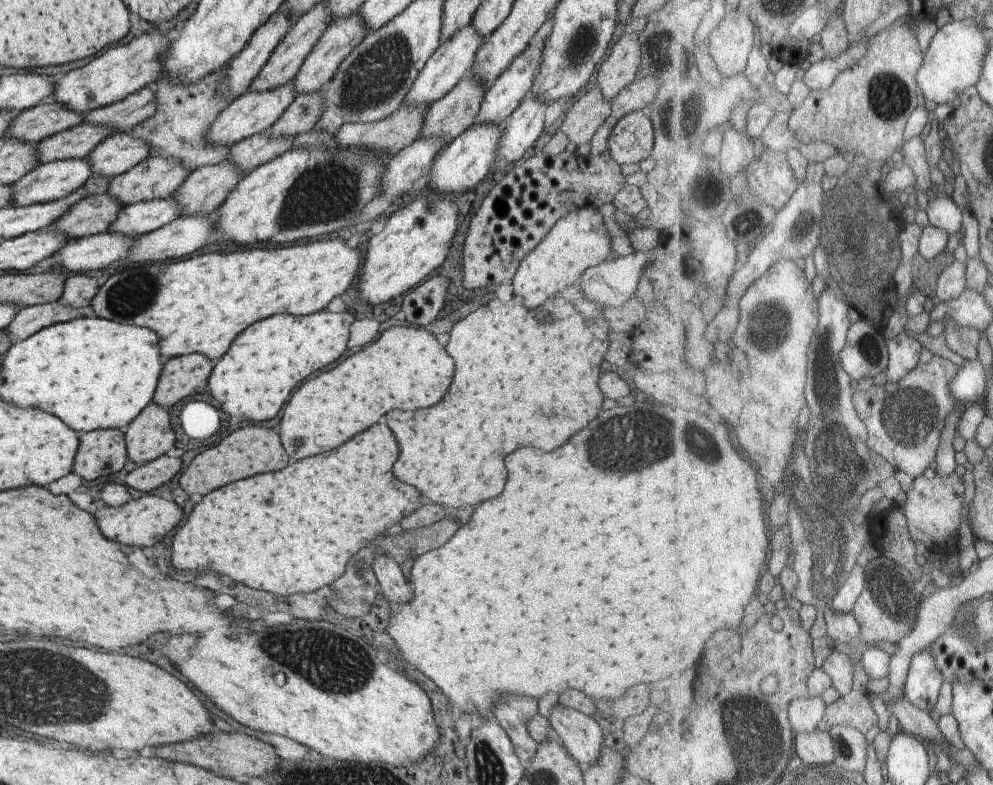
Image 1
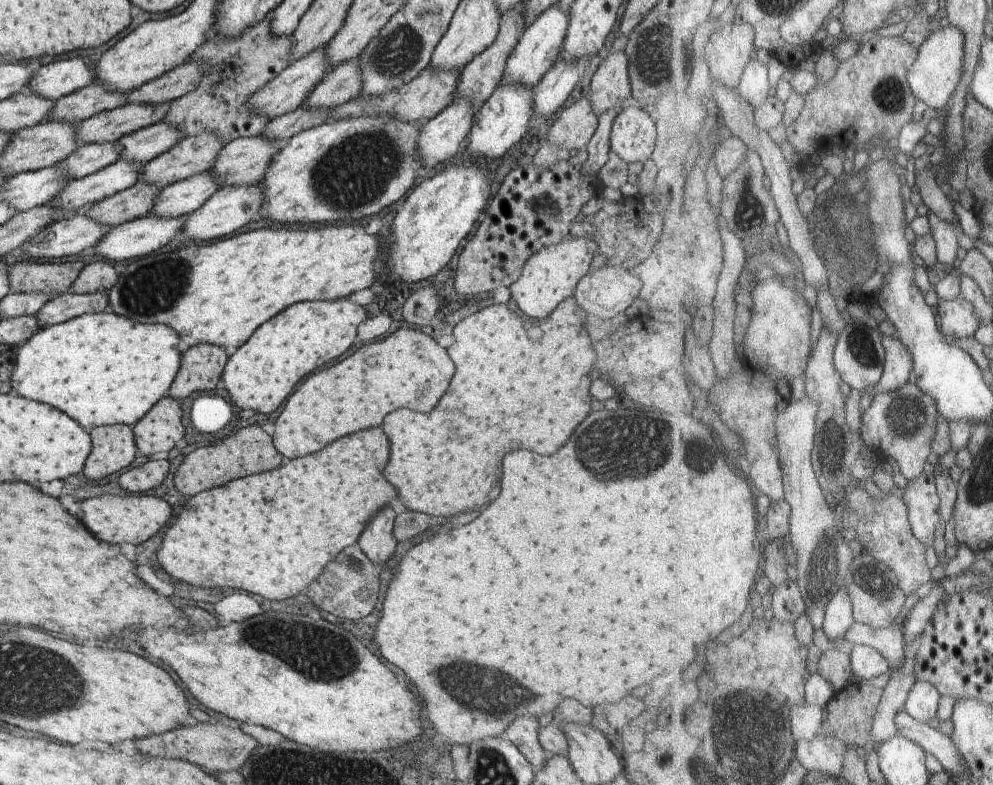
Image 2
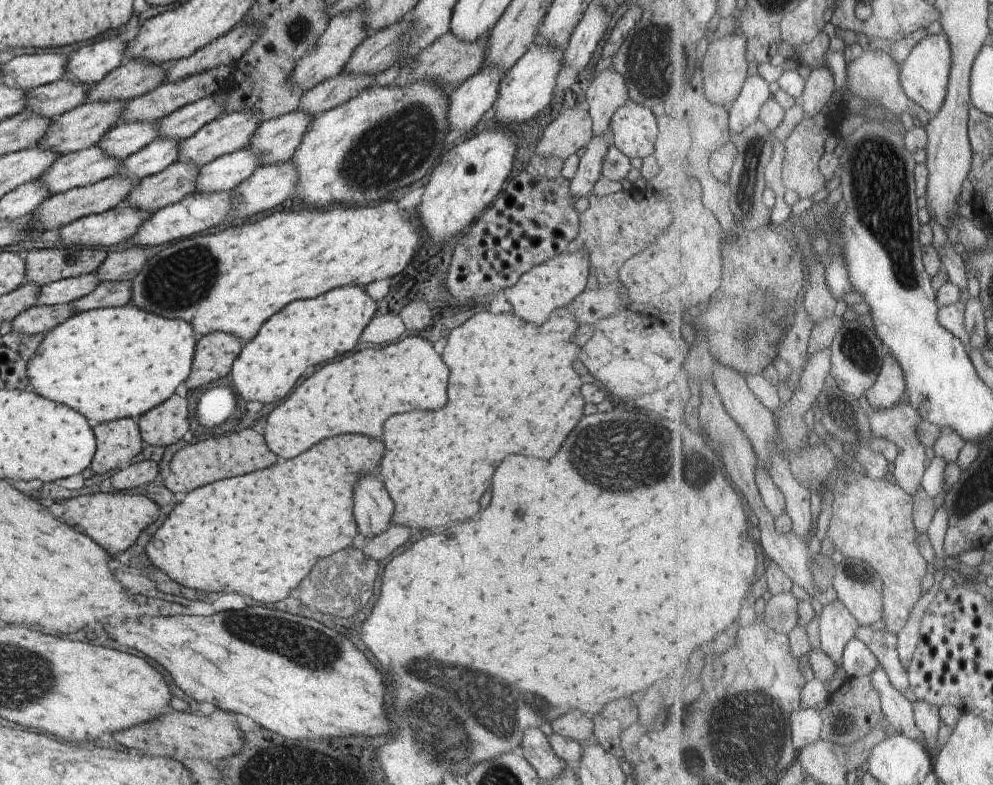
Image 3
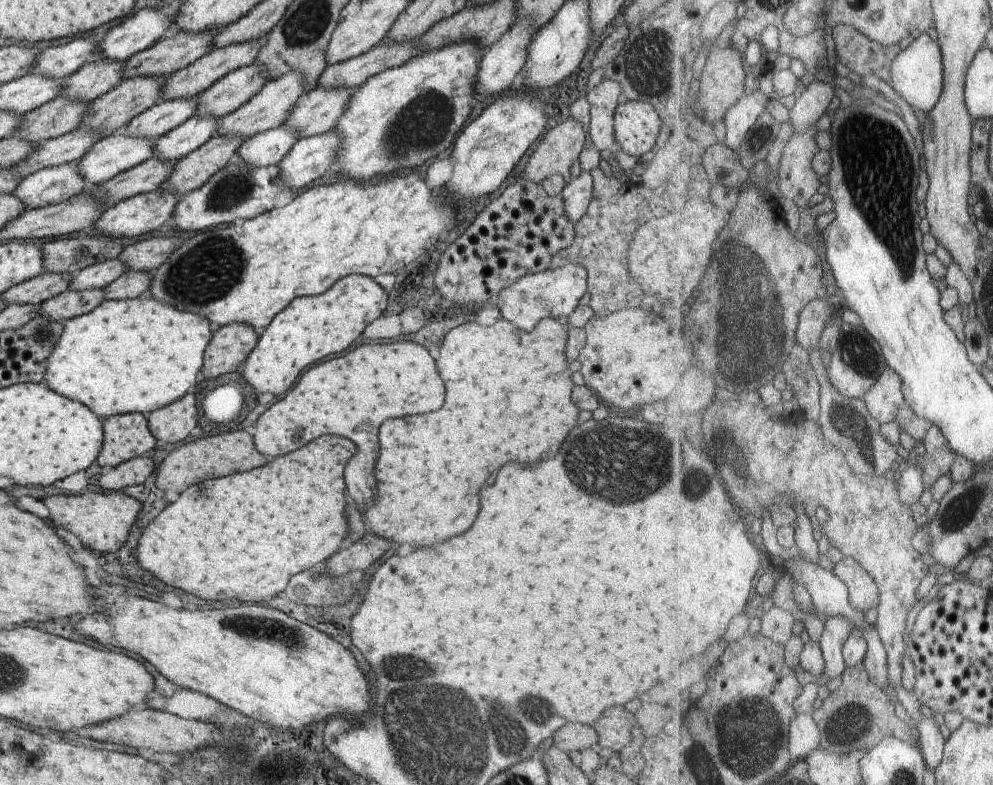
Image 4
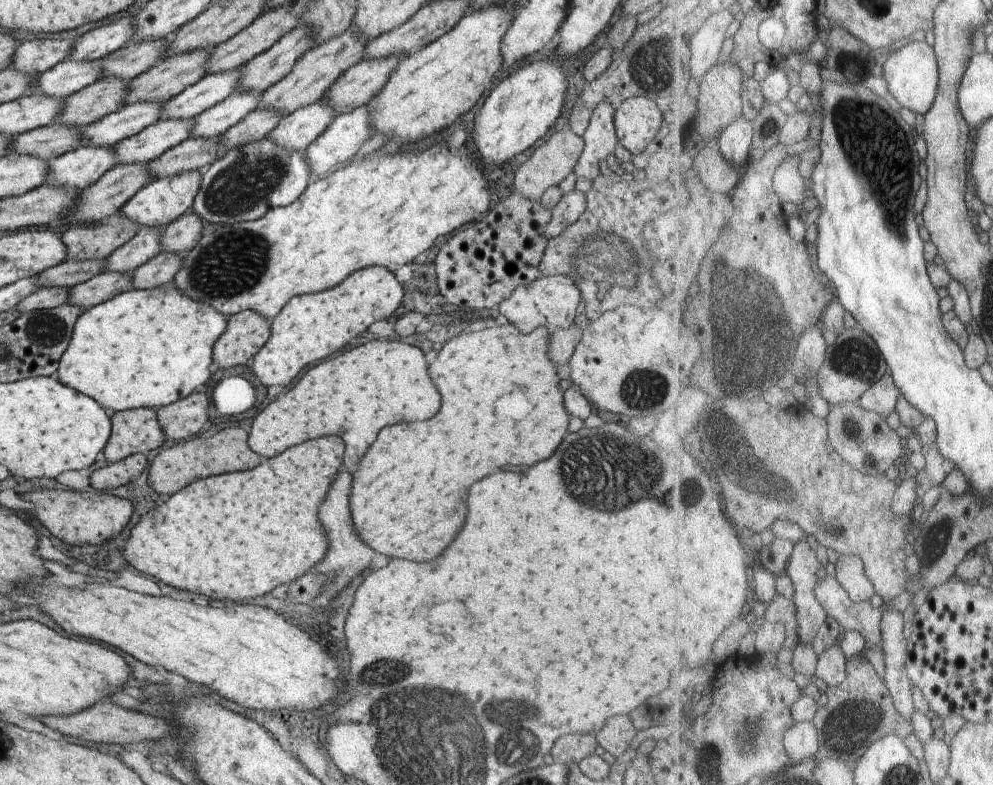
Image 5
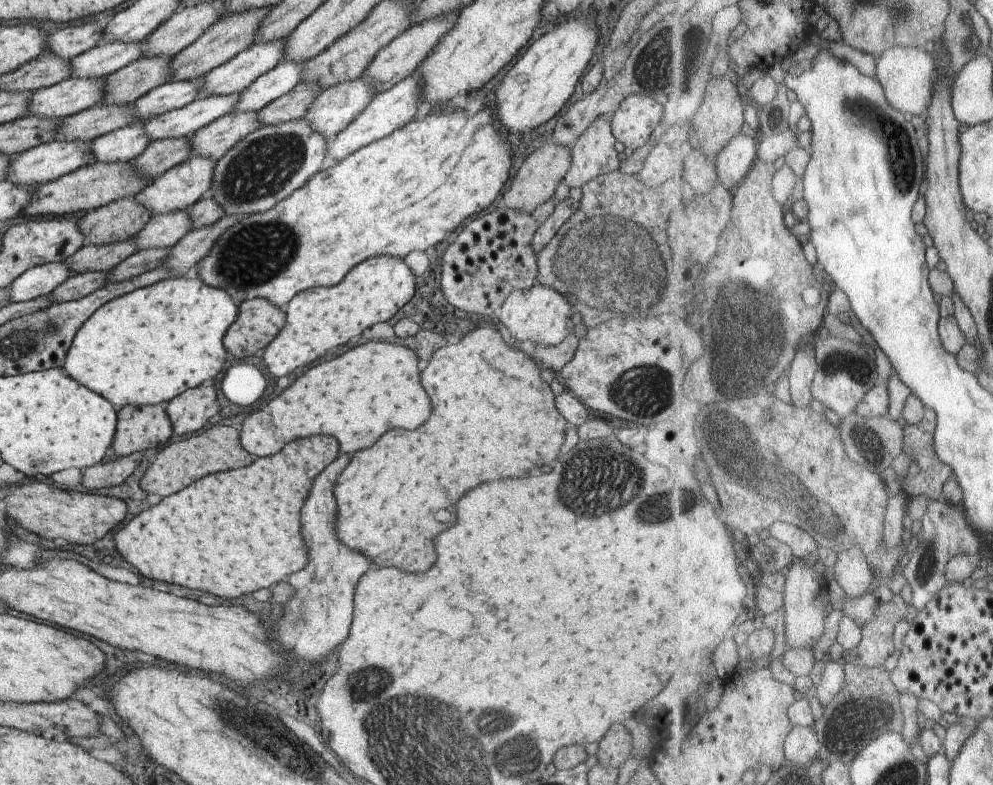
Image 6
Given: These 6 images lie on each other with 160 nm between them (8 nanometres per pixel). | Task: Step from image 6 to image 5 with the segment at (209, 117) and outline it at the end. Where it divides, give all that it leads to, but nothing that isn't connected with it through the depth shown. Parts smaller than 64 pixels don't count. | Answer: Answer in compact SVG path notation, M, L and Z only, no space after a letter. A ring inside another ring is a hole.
M193 117L183 120L169 118L143 128L134 136L111 146L115 165L149 163L165 150L186 140L191 134L191 126Z

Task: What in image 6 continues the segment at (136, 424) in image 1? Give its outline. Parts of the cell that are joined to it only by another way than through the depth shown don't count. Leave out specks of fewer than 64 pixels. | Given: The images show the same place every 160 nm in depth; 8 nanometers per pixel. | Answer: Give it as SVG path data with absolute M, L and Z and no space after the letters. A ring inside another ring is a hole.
M196 386L184 390L175 398L166 402L164 412L170 422L170 428L177 436L185 436L205 428L215 412L217 412L217 396L213 388Z

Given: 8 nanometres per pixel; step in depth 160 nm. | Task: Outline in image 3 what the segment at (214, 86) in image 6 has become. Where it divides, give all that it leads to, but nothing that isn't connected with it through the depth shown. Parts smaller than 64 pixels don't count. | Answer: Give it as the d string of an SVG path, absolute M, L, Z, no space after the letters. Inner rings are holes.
M156 122L121 123L109 127L95 146L108 157L120 160L157 138Z

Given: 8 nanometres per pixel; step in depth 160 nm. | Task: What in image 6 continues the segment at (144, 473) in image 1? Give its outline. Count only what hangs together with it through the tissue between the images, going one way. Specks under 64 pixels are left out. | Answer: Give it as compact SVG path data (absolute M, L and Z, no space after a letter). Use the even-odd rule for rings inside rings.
M134 452L115 460L94 464L82 469L81 484L87 490L112 487L121 484L141 462L142 453Z

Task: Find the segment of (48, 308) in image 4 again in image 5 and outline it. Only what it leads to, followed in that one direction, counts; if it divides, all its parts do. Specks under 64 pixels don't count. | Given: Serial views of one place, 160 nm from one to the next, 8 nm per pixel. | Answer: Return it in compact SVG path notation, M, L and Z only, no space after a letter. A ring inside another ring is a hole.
M103 271L90 280L78 283L69 290L67 304L79 306L81 310L87 311L105 300L110 300L117 294L132 289L133 272L106 272Z

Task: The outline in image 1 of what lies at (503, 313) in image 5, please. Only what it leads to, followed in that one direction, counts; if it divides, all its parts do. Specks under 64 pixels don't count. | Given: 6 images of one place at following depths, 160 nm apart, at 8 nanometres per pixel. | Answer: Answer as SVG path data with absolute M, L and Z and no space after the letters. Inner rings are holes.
M589 204L582 208L575 207L564 217L558 218L534 249L520 260L510 281L512 292L522 298L526 309L535 308L561 292L561 289L575 284L589 267L603 262L610 250L610 238L597 208Z

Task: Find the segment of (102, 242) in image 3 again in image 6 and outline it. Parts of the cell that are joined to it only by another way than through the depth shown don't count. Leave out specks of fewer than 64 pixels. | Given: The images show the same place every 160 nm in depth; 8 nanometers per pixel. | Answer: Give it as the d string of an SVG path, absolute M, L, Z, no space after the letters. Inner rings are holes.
M190 156L187 160L176 164L157 178L150 180L139 192L133 195L133 200L144 206L151 216L187 210L209 188L214 164L212 160Z

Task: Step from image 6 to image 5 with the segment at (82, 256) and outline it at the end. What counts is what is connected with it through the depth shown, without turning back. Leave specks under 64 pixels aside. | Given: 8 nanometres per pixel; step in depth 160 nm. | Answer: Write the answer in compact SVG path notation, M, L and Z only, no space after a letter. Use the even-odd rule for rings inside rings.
M105 259L100 260L70 260L43 270L35 275L35 284L39 287L71 286L86 282L98 275L105 268Z

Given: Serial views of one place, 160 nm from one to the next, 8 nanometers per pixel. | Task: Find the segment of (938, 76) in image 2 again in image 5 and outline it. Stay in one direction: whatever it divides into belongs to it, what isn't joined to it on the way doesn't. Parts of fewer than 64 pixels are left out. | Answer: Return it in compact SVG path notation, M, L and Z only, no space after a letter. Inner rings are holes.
M913 41L889 54L884 67L887 87L898 106L923 115L933 108L940 92L940 62L934 45L926 41Z

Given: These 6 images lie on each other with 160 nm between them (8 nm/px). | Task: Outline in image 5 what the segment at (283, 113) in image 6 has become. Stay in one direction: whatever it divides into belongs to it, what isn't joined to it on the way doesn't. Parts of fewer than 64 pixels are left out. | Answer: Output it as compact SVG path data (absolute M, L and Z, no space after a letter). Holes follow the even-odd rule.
M271 108L253 110L221 135L221 148L217 149L217 157L221 157L229 148L263 139L275 128L275 124L279 120L281 120L281 116L277 112L273 112Z

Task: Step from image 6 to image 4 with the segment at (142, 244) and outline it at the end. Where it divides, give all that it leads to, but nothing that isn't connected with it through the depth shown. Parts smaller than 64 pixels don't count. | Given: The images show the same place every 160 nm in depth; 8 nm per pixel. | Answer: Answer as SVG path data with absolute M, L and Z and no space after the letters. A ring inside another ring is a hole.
M119 259L92 264L71 276L67 290L102 289L123 272L125 272L124 264Z

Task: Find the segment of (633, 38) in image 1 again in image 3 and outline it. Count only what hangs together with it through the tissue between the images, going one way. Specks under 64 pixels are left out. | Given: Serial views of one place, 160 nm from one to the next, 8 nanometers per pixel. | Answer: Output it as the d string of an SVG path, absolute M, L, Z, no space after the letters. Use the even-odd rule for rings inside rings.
M611 66L597 72L585 92L592 134L597 136L609 130L610 116L628 99L623 77Z

